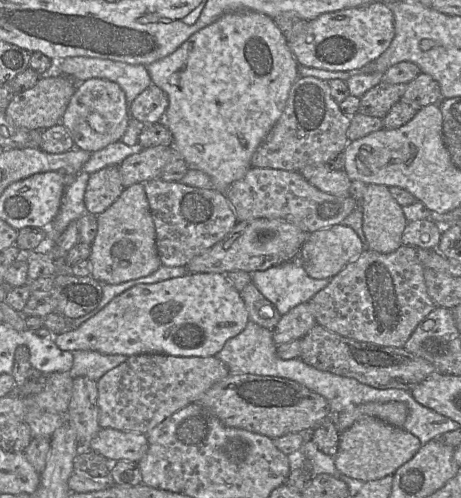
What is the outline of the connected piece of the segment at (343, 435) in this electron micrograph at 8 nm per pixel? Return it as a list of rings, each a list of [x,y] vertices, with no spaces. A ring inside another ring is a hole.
[[[365,417],[340,433],[338,448],[333,457],[339,472],[367,482],[393,475],[400,466],[414,457],[421,446],[421,441],[403,428],[376,418]]]

